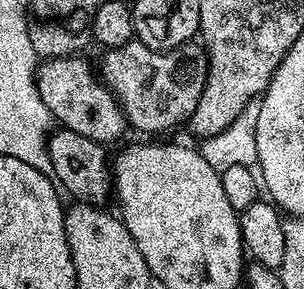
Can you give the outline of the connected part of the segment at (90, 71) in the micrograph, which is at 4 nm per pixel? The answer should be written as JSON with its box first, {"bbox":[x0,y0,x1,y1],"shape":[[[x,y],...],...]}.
{"bbox":[35,54,128,146],"shape":[[[76,54],[74,56],[58,56],[52,60],[43,60],[38,65],[35,74],[37,90],[41,94],[41,100],[45,102],[45,106],[49,106],[51,119],[56,125],[73,130],[85,138],[93,138],[93,142],[98,144],[111,146],[114,140],[122,138],[123,131],[128,131],[127,118],[123,115],[123,108],[119,105],[115,95],[111,93],[111,89],[97,75],[93,64],[91,68],[90,62],[82,60],[83,58],[82,55]]]}

